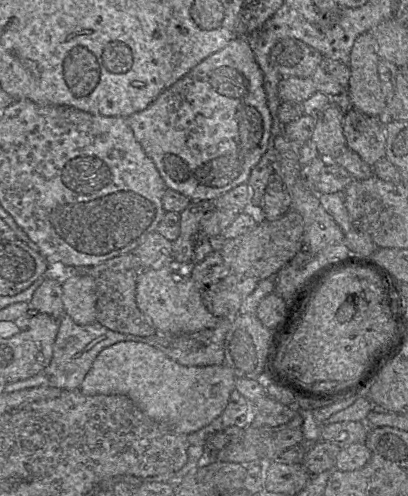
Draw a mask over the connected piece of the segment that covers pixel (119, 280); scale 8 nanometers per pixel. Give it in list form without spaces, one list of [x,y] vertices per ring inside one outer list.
[[[122,255],[107,260],[90,269],[90,275],[80,275],[87,277],[91,281],[91,315],[93,323],[114,334],[140,336],[142,338],[157,338],[157,327],[155,324],[143,316],[134,303],[134,287],[142,272],[142,269],[129,255]]]

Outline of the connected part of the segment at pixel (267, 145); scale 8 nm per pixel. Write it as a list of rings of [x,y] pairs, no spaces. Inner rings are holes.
[[[235,40],[230,46],[210,56],[180,78],[144,112],[125,119],[129,121],[139,147],[153,162],[164,189],[184,197],[187,201],[210,201],[238,187],[246,186],[255,166],[264,157],[266,151],[272,149],[273,120],[271,120],[269,106],[266,102],[262,78],[256,68],[252,52],[245,40]]]

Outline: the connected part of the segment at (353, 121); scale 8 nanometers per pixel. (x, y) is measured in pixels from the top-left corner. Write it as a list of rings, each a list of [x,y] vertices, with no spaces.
[[[347,110],[343,120],[344,146],[350,147],[360,159],[372,167],[385,154],[385,129],[373,115]]]

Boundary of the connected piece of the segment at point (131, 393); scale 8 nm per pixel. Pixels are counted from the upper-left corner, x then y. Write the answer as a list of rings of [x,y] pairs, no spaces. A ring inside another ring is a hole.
[[[118,343],[116,345],[106,348],[100,353],[100,355],[93,362],[90,370],[88,371],[86,377],[84,378],[82,385],[80,386],[80,392],[69,392],[69,393],[81,393],[92,397],[129,397],[131,398],[137,406],[145,413],[145,415],[154,422],[171,426],[177,429],[179,432],[186,436],[192,436],[199,432],[201,429],[213,422],[218,416],[222,414],[225,410],[229,400],[237,391],[237,380],[232,371],[228,366],[223,363],[223,365],[207,365],[199,367],[186,367],[179,365],[175,362],[170,361],[166,357],[163,357],[154,346],[145,346],[135,343]]]

